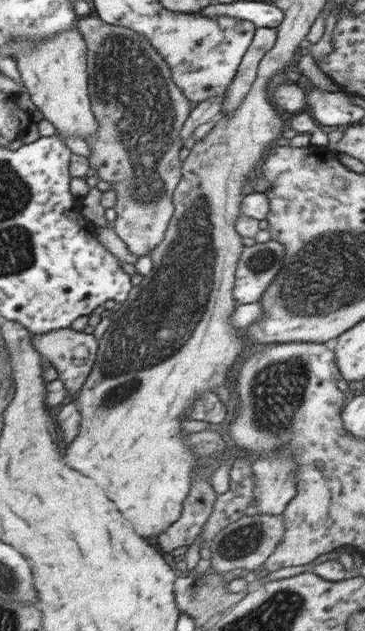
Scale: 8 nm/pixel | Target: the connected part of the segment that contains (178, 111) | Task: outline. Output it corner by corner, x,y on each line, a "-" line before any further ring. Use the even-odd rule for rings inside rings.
84,16
78,22
79,34
87,37
86,69
91,69
91,97
95,97
95,113
99,113
99,123
94,137
84,141
89,148
88,165
96,170
99,180
110,183
115,192
116,202
112,207
115,219
112,229
125,243
127,251
139,257
150,253
164,238
163,233
173,215
172,193
179,181
179,138
181,125
187,119
189,103
167,69
166,61
150,42
135,31
123,26
108,25
97,16

